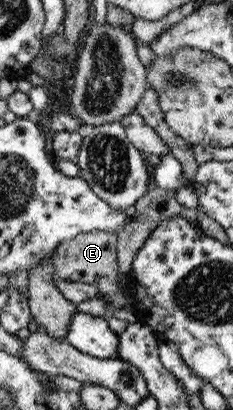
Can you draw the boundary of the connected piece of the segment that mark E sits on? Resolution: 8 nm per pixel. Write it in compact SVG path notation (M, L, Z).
M88 231L59 244L52 255L55 279L88 283L105 295L115 295L122 291L116 285L116 280L120 276L116 263L116 238L112 231Z

